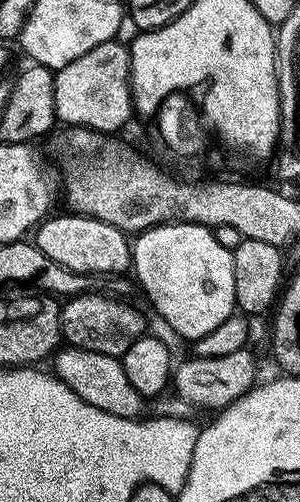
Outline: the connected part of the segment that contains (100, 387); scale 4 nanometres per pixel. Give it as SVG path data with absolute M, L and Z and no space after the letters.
M67 347L54 358L53 364L54 376L65 382L77 395L81 395L81 399L85 399L89 407L97 407L97 411L117 415L126 421L134 421L144 416L142 413L145 399L139 394L137 387L129 383L129 375L125 375L125 367L120 358L97 355L97 351Z

